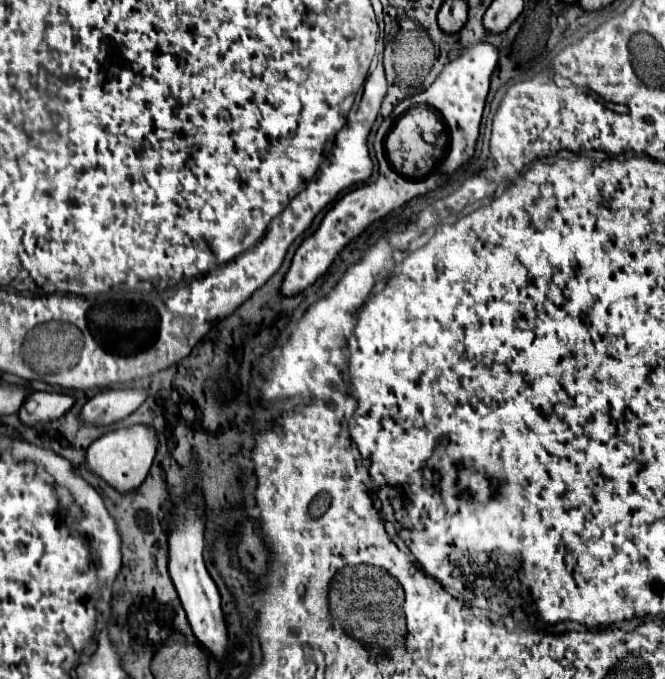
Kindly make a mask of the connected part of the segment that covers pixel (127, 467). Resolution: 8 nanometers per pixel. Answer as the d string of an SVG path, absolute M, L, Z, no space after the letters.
M135 425L129 429L111 431L111 433L99 437L97 441L93 441L87 449L85 463L87 463L89 471L93 471L101 479L105 479L107 485L111 485L115 491L129 493L131 489L137 489L143 483L143 479L147 477L155 451L157 451L155 431L145 425Z

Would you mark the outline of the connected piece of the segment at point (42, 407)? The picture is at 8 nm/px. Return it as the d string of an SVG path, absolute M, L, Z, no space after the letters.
M31 393L19 409L23 425L35 425L39 421L55 421L73 405L73 397L59 393Z

